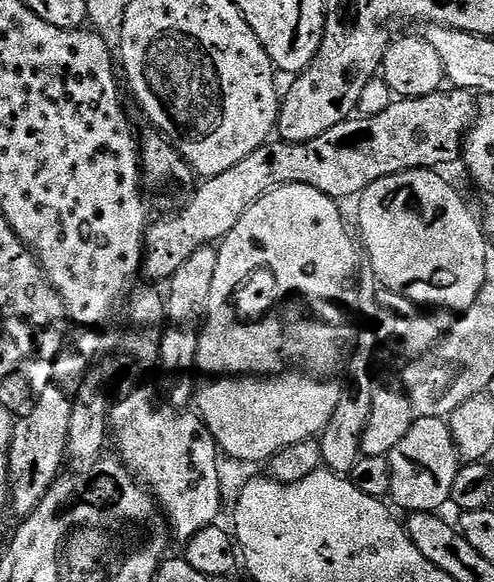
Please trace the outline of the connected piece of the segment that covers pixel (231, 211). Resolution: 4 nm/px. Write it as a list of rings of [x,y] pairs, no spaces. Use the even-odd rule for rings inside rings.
[[[443,88],[428,96],[398,98],[391,101],[390,106],[378,114],[355,116],[346,122],[336,124],[336,128],[328,128],[328,132],[324,132],[324,136],[316,136],[316,140],[268,141],[260,148],[256,148],[252,156],[244,156],[240,164],[232,164],[228,172],[220,172],[220,176],[205,179],[189,195],[185,203],[187,206],[179,214],[174,214],[171,218],[162,218],[155,226],[154,223],[147,225],[146,241],[142,247],[141,277],[169,280],[195,252],[200,252],[200,248],[214,246],[226,238],[228,232],[236,228],[240,216],[244,216],[244,212],[248,212],[248,208],[252,208],[256,200],[260,200],[265,194],[281,186],[304,184],[308,188],[316,188],[316,192],[324,192],[335,200],[343,200],[342,198],[354,200],[384,176],[392,176],[405,170],[434,170],[442,168],[438,166],[448,165],[449,162],[457,163],[461,159],[462,143],[466,131],[474,122],[475,113],[476,98],[471,91]]]

